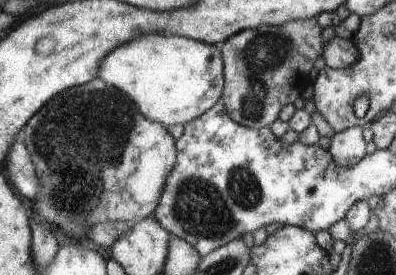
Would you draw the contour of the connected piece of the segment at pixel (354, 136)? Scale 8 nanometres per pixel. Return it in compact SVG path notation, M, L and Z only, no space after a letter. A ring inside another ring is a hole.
M354 126L335 133L332 137L328 151L332 153L341 168L351 168L367 156L365 149L367 142L363 138L363 130L360 126Z

